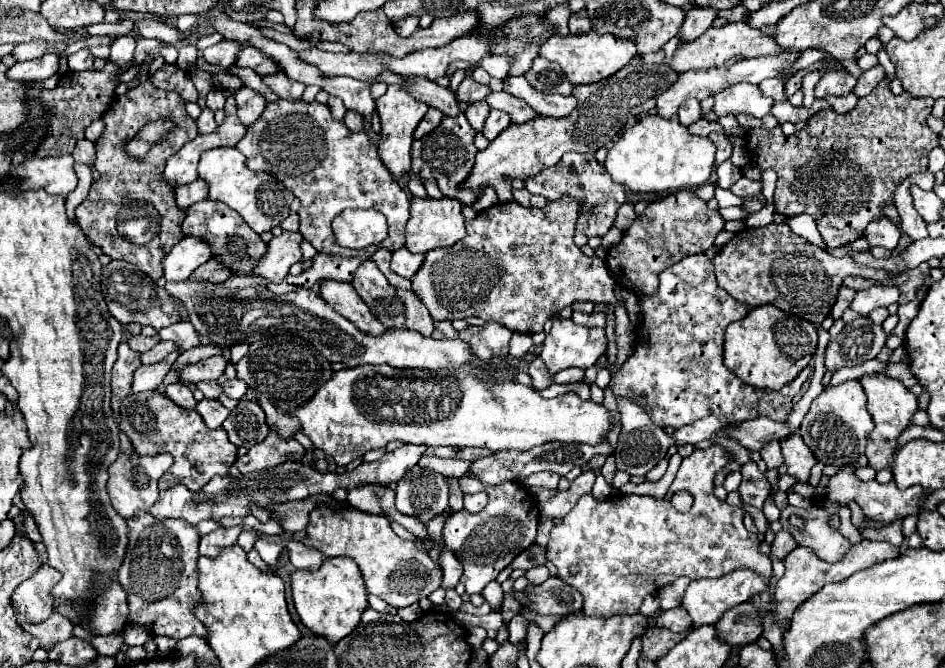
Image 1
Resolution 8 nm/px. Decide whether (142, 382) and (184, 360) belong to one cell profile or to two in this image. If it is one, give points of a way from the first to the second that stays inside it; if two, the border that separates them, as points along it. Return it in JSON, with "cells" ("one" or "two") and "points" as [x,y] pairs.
{"cells":"two","points":[[157,391],[159,384],[163,382],[163,378],[169,373],[169,370],[171,369],[173,362],[177,360],[177,358],[180,356],[180,353]]}

